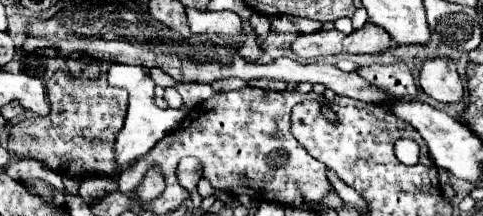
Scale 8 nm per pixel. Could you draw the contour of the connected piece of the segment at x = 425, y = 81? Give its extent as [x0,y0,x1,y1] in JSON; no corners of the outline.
[420,60,464,104]

